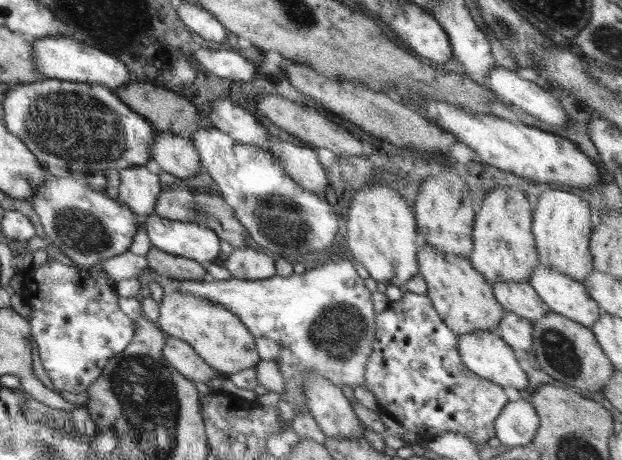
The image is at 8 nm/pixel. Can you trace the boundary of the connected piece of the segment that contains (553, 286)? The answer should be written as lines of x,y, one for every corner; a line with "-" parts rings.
537,260
529,275
529,284
551,311
569,317
588,329
592,329
600,317
602,309
586,288
557,268
546,267

